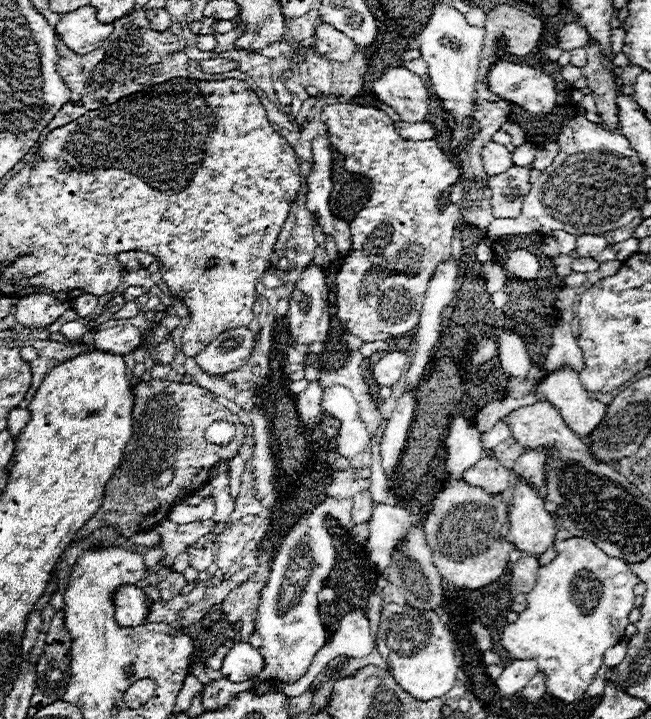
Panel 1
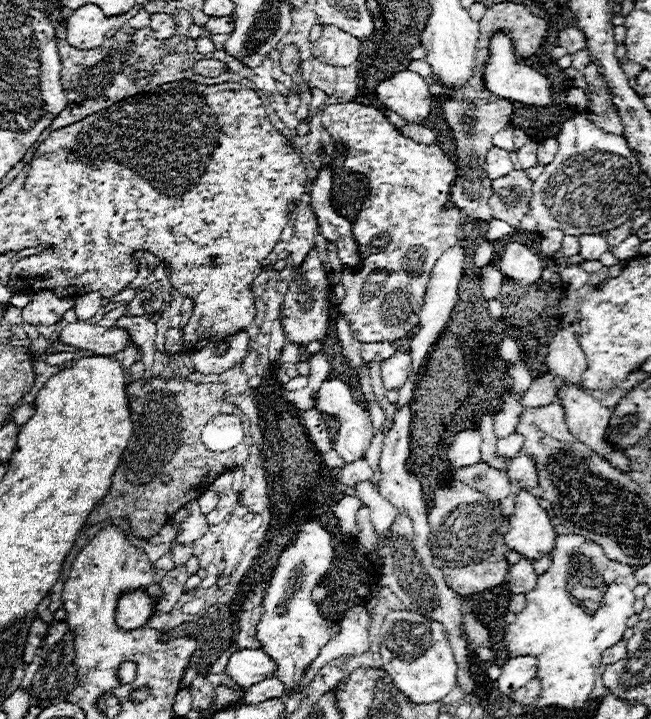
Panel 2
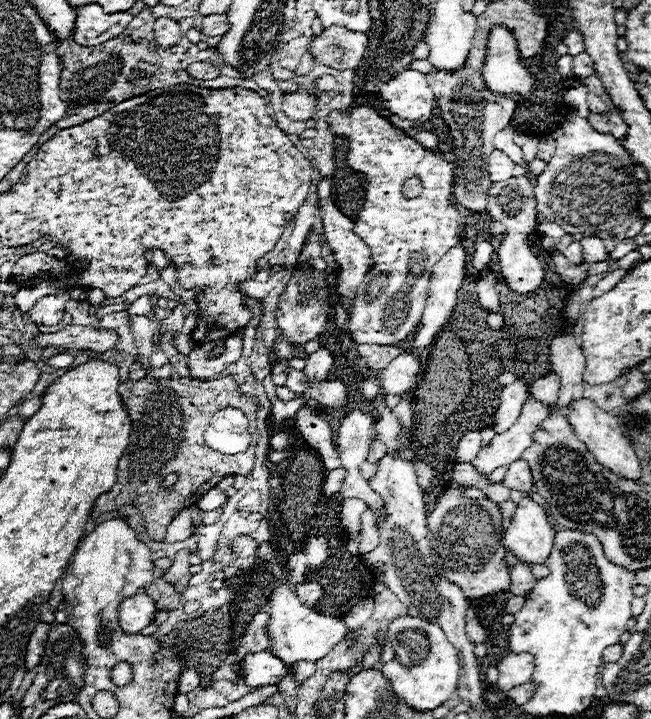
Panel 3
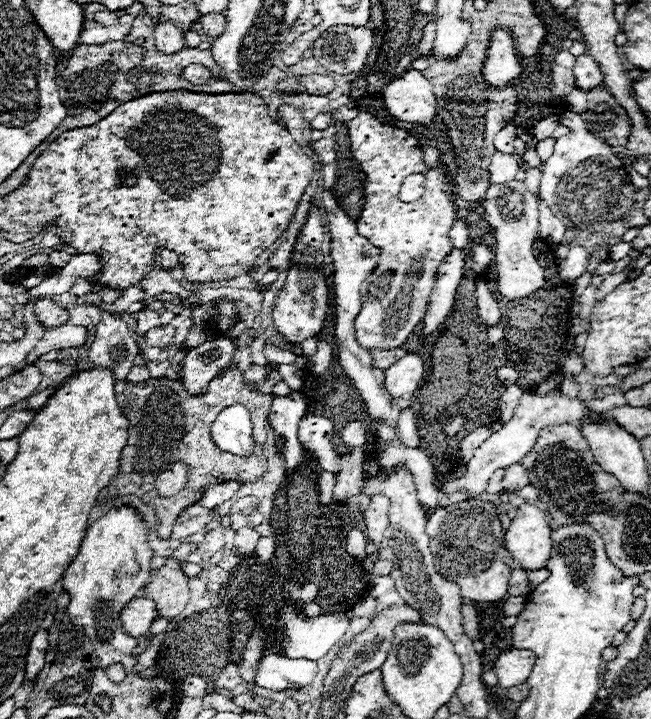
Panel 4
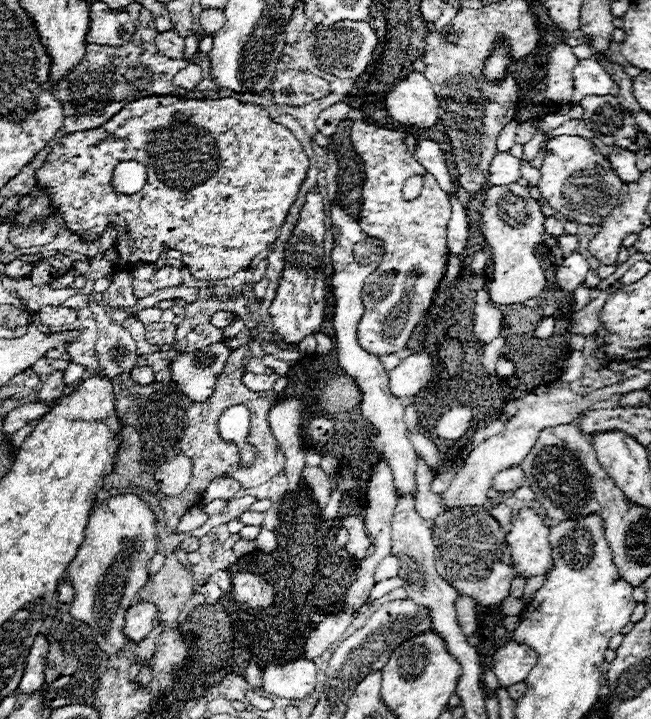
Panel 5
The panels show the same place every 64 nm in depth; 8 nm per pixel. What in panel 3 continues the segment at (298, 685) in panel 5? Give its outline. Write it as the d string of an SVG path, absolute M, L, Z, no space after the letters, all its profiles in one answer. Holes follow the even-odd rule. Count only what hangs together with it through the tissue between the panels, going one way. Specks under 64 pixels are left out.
M256 652L246 654L240 662L234 664L234 672L244 670L242 682L248 686L262 686L262 684L278 684L280 676L286 674L286 666L280 658L272 656L270 652ZM300 662L300 664L294 666L294 674L296 674L296 678L298 678L300 682L308 680L308 678L314 674L314 670L316 670L316 664L314 664L314 662Z

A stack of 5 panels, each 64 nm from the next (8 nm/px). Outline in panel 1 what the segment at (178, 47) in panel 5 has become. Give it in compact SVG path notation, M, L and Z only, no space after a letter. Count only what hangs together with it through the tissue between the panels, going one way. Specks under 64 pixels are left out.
M156 8L156 10L146 10L144 12L146 14L146 18L152 22L150 26L154 28L154 30L166 30L168 26L170 26L170 14L164 10L164 8Z

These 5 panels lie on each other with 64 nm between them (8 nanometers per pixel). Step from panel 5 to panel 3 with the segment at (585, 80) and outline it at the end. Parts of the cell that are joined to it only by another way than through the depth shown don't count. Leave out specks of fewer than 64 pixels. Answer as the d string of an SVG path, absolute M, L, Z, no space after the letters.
M586 52L576 54L576 56L574 56L572 70L574 70L576 76L580 76L580 78L588 78L588 76L594 72L594 62L592 62L592 58L590 58Z

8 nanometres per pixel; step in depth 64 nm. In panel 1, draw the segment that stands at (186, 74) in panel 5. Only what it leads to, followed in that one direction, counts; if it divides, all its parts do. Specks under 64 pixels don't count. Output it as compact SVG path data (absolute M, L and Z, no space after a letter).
M218 58L218 60L206 60L200 64L200 68L206 74L222 74L222 72L230 72L238 68L236 60L228 60L228 58Z

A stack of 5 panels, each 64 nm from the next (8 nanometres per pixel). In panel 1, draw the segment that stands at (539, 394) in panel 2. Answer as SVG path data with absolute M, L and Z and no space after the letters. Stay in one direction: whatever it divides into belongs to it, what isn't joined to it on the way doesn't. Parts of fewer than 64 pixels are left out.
M536 386L532 388L532 394L528 394L528 398L522 398L522 400L512 400L512 398L504 398L504 400L494 400L490 404L486 404L478 416L476 416L476 426L480 432L488 432L496 422L498 418L506 416L508 412L512 412L514 408L520 408L524 404L534 404L536 402Z

